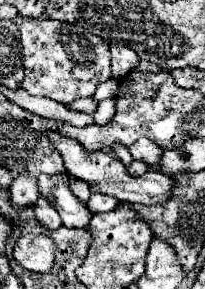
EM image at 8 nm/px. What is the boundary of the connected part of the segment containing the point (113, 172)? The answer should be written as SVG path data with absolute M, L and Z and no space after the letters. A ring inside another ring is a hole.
M47 132L49 140L57 146L57 150L63 156L65 168L71 176L87 182L91 186L91 192L103 192L107 196L115 196L119 202L141 202L141 204L161 204L167 202L171 188L175 188L175 182L171 180L171 176L149 170L139 178L133 178L125 172L123 162L119 162L111 152L87 152L79 142L69 140L65 136L59 136L57 132Z

